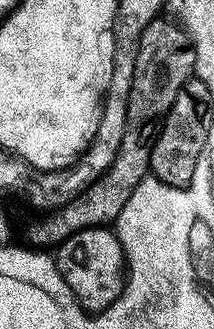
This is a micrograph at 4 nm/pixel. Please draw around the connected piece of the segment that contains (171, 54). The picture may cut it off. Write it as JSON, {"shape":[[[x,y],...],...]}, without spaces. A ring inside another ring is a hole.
{"shape":[[[161,17],[153,21],[150,29],[142,33],[142,45],[138,53],[138,61],[134,69],[134,85],[128,95],[128,122],[130,124],[126,137],[122,141],[122,149],[118,149],[118,157],[114,165],[103,175],[93,187],[87,188],[73,203],[66,204],[58,211],[45,214],[41,223],[36,223],[29,233],[28,239],[33,248],[56,249],[65,243],[70,237],[82,233],[91,227],[108,227],[119,220],[122,209],[126,207],[126,201],[134,195],[134,189],[149,178],[152,170],[152,145],[158,134],[158,124],[170,113],[174,101],[178,99],[178,93],[184,91],[188,82],[196,75],[196,48],[192,46],[192,39],[179,22],[168,17]]]}

